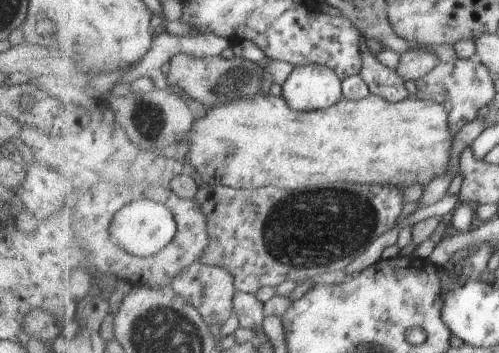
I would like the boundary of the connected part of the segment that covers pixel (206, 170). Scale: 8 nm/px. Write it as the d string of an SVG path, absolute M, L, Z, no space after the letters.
M256 92L254 96L233 98L232 101L225 102L225 104L219 104L219 106L213 106L213 108L209 106L205 109L205 114L195 120L191 134L183 140L183 142L188 144L189 148L185 162L194 168L205 182L215 186L226 185L233 189L259 189L274 185L278 188L297 191L307 187L319 186L319 184L347 182L358 184L391 184L391 186L399 186L399 188L406 189L418 182L424 188L429 186L435 178L445 176L449 172L449 166L451 166L451 144L455 140L455 133L449 130L449 114L443 108L443 104L429 100L419 100L416 96L410 96L405 101L392 104L389 100L371 93L370 96L362 100L350 100L343 97L342 100L339 100L338 104L333 104L330 108L305 111L291 108L289 102L284 97Z

